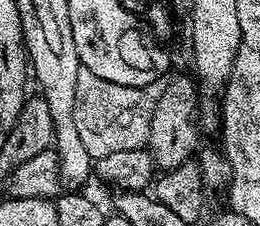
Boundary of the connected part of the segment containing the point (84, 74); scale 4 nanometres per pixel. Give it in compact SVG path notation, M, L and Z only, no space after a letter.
M87 68L79 71L79 83L75 83L73 129L77 132L80 148L89 152L90 158L112 155L119 151L135 151L148 146L148 131L159 97L163 95L166 82L153 81L147 86L121 86L119 83L101 79Z

